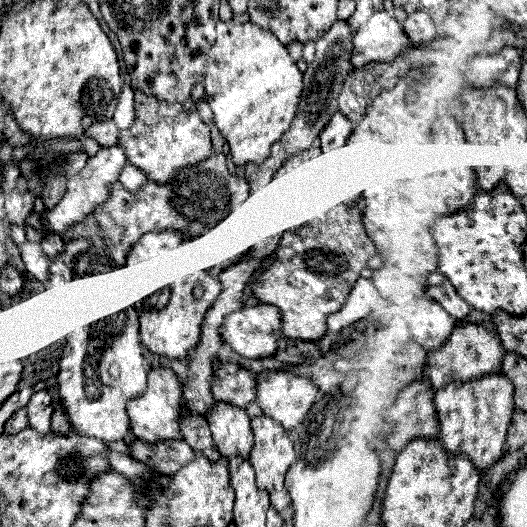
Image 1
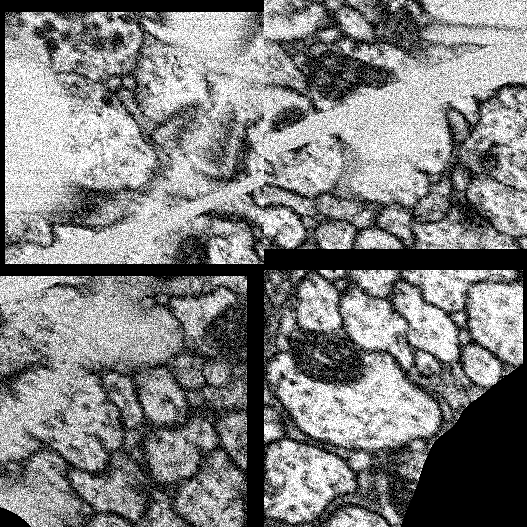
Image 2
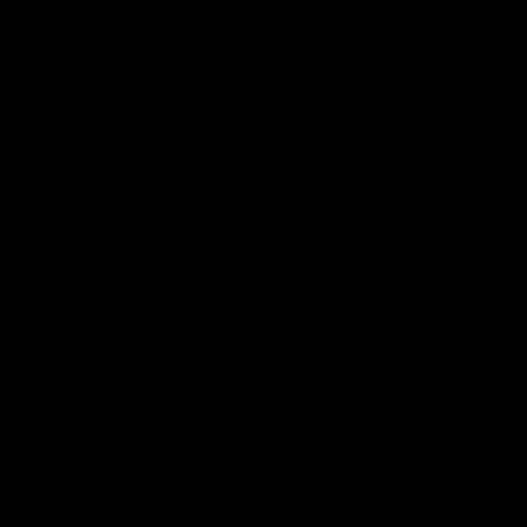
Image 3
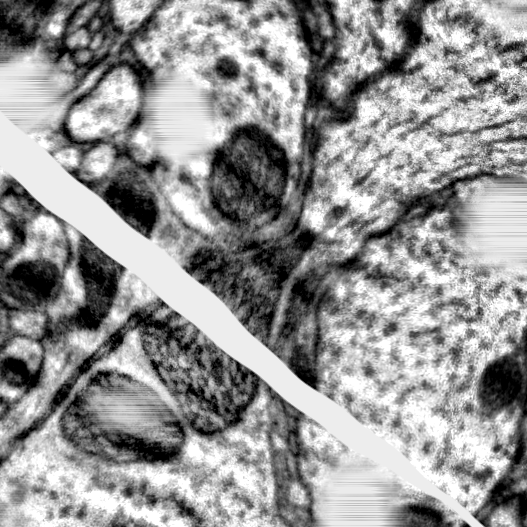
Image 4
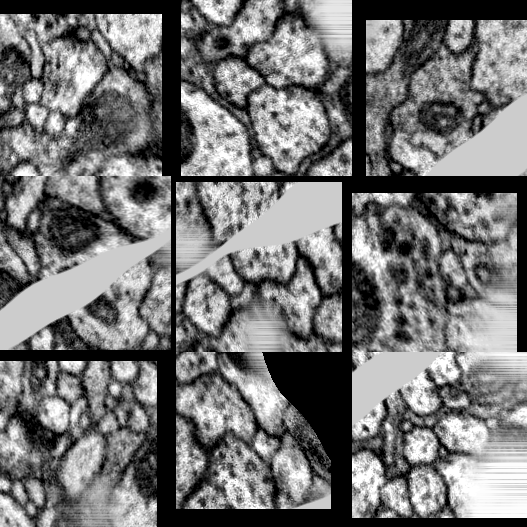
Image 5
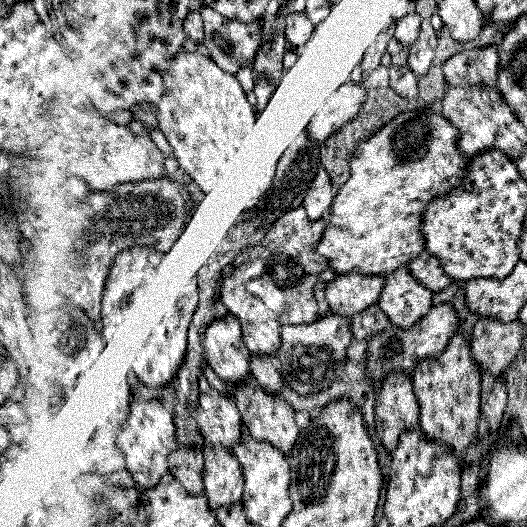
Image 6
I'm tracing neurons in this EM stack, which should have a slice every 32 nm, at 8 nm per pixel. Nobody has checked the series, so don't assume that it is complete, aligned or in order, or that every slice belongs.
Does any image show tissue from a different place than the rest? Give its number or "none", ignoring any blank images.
4

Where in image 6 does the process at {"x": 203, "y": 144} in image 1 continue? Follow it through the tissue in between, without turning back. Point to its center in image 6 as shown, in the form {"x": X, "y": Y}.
{"x": 108, "y": 152}

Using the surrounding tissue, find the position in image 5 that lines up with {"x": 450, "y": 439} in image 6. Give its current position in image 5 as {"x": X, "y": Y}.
{"x": 300, "y": 82}

